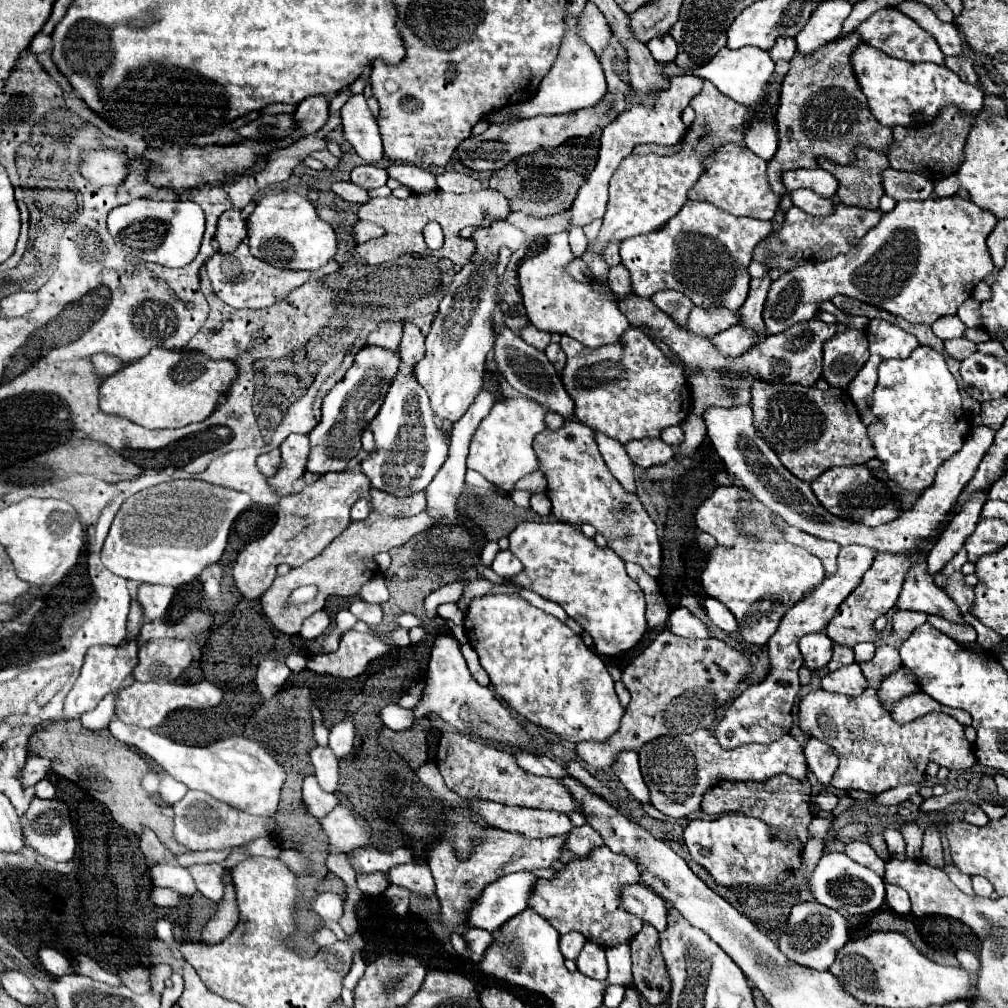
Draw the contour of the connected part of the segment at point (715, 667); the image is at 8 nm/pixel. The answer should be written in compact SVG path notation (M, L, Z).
M663 630L625 670L623 670L623 684L631 694L631 704L625 710L625 716L621 720L619 730L607 740L607 742L579 742L577 754L595 768L609 768L617 756L625 750L639 752L647 742L659 738L659 736L679 736L679 734L691 734L699 728L711 728L717 722L717 710L727 706L729 694L737 690L741 680L745 680L753 672L749 658L731 648L727 642L719 638L707 638L707 640L691 640L673 636L673 632Z

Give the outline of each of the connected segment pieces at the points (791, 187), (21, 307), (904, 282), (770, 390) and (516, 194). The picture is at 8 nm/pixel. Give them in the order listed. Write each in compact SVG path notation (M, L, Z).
M823 168L789 170L783 174L783 184L785 184L787 192L795 192L799 188L809 188L811 192L817 192L819 196L825 196L825 198L833 198L839 188L835 176Z
M19 292L1 300L1 316L23 316L37 306L37 292Z
M959 196L897 202L897 206L883 214L879 224L873 226L847 254L817 264L801 264L773 280L763 308L767 334L781 334L797 322L811 320L819 312L821 302L827 302L837 294L873 304L881 310L905 318L907 322L933 324L941 316L955 314L959 304L971 296L977 282L993 270L985 238L995 228L995 224L997 218L993 218L991 212L977 208L973 202L967 202Z
M753 380L751 408L757 434L779 456L781 464L803 482L813 482L819 474L833 466L865 464L875 456L867 438L867 428L859 412L843 388L819 390L799 384L769 384Z
M509 164L509 166L493 172L489 188L505 194L509 198L511 210L519 210L519 212L535 216L535 218L547 218L561 210L571 208L583 180L585 180L583 176L575 174L573 170L565 170L565 168L537 168L537 166L519 168L515 164Z

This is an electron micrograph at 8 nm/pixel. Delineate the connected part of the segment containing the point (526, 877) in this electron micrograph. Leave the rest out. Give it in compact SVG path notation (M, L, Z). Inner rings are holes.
M517 872L489 884L469 912L469 926L489 932L501 928L507 920L527 908L537 880L539 878L531 872Z

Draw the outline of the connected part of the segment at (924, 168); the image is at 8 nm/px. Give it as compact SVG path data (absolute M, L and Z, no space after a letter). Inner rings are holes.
M945 108L933 124L927 128L911 130L903 126L893 128L893 146L889 150L889 164L895 170L907 170L907 172L919 172L929 180L941 180L957 172L957 168L963 162L963 146L965 138L969 134L969 126L973 124L975 116L965 116L957 108Z

